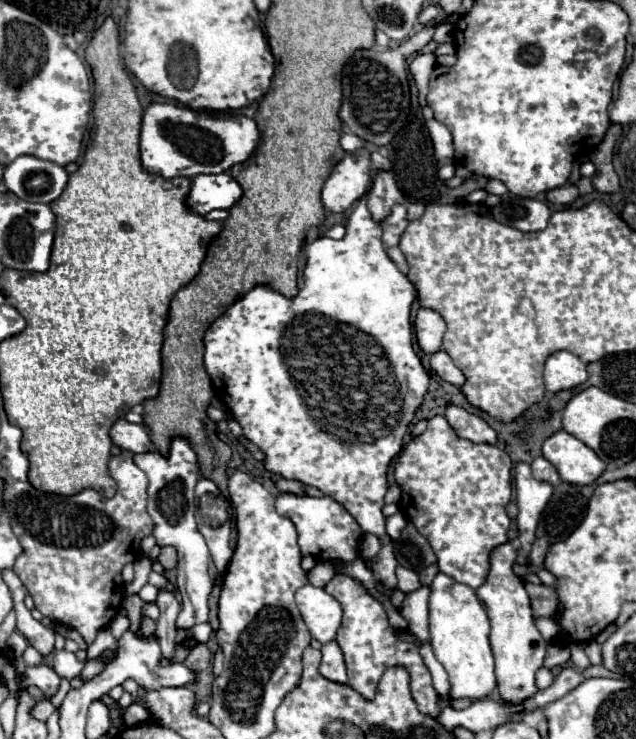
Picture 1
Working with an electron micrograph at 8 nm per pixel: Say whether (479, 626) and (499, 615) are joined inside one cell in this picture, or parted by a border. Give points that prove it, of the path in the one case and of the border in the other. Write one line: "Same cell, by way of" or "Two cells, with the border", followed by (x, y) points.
Two cells, with the border (475, 590), (490, 620), (489, 642), (495, 661), (494, 673), (497, 687)

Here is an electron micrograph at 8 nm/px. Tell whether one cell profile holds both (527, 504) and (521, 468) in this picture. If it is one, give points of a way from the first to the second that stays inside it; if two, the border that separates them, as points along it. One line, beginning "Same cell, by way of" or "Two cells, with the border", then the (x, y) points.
Same cell, by way of (522, 483)

